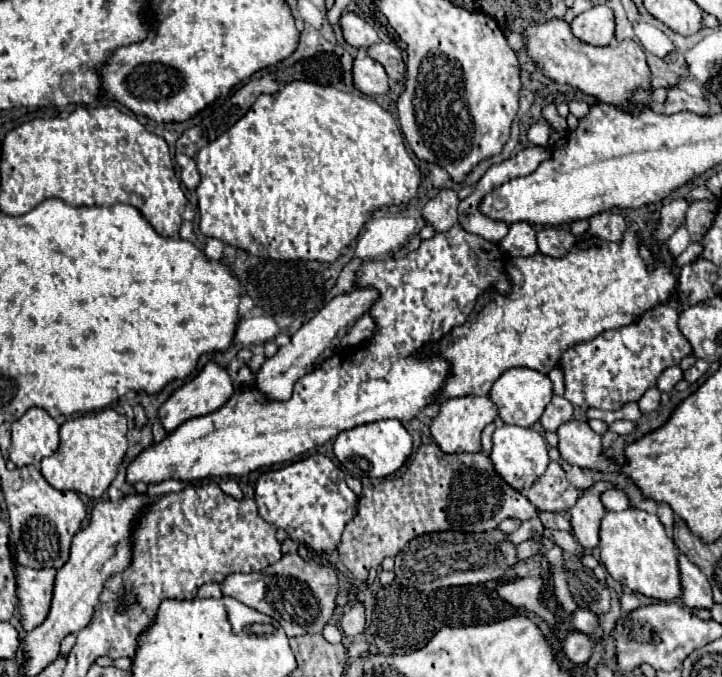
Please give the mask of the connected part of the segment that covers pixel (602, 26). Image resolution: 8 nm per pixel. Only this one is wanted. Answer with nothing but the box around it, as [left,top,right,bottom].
[571,6,615,46]

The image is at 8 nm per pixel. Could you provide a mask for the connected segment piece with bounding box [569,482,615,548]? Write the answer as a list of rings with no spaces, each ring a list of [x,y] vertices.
[[[595,482],[591,488],[581,492],[577,504],[569,510],[569,522],[581,546],[595,548],[599,544],[599,522],[605,514],[601,494],[615,488],[613,482]]]

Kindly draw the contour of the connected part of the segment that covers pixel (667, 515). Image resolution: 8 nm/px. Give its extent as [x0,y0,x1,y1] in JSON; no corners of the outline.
[657,502,675,530]

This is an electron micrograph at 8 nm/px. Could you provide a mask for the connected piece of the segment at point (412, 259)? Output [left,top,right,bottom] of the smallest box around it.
[127,224,511,484]

